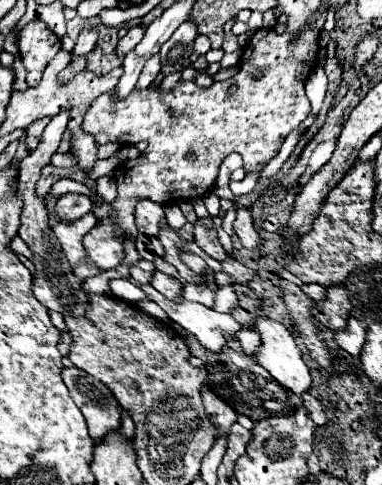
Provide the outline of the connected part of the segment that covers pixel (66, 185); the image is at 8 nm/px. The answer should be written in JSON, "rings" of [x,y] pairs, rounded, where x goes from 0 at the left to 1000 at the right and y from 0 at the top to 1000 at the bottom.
{"rings":[[[165,365],[165,369],[154,369],[154,373],[144,373],[139,377],[139,386],[128,390],[128,398],[123,398],[123,406],[118,406],[118,414],[123,410],[134,410],[134,406],[160,406],[165,398],[175,398],[175,394],[191,394],[191,398],[233,398],[233,390],[228,386],[217,386],[212,377],[202,377],[202,373],[191,373],[191,369],[175,369],[175,365]]]}

